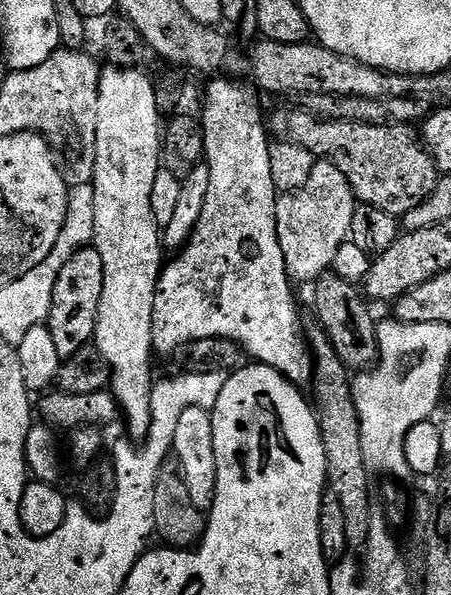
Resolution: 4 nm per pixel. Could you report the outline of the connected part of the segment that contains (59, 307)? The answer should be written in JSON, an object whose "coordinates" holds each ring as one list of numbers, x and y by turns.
{"coordinates":[[90,245,79,249,63,270,59,273,59,281,55,281,55,293,51,297,51,313,47,320,47,326,51,338,55,341,55,349,59,349,59,357,62,361,69,359,79,349,90,346,94,342,93,334,99,317,99,301,103,297,103,257,99,257,97,248]]}

